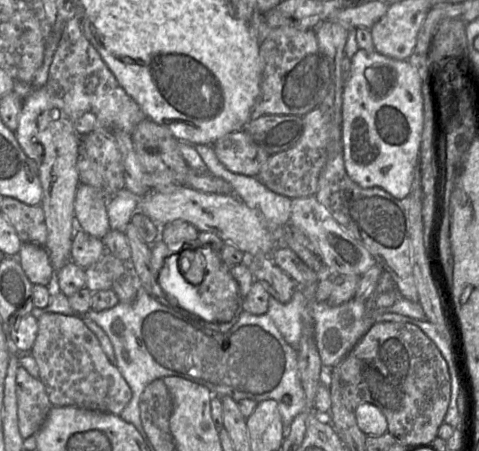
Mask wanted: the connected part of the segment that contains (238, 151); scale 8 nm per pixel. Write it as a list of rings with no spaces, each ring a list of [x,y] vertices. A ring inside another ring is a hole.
[[[246,131],[227,134],[211,146],[229,171],[246,176],[256,177],[270,156]]]

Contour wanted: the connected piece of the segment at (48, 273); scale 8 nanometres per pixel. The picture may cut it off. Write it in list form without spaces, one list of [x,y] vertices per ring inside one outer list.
[[[22,243],[18,259],[26,276],[33,285],[39,284],[54,287],[56,271],[44,246]]]

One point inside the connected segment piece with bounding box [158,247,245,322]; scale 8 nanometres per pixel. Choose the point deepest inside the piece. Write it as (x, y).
(215, 299)

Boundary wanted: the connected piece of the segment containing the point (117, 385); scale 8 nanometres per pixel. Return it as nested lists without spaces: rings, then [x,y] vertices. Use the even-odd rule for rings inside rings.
[[[45,313],[38,318],[38,334],[31,349],[39,368],[39,379],[43,383],[52,406],[74,406],[81,409],[120,415],[132,399],[132,390],[118,370],[103,352],[94,333],[80,316],[61,313]]]

